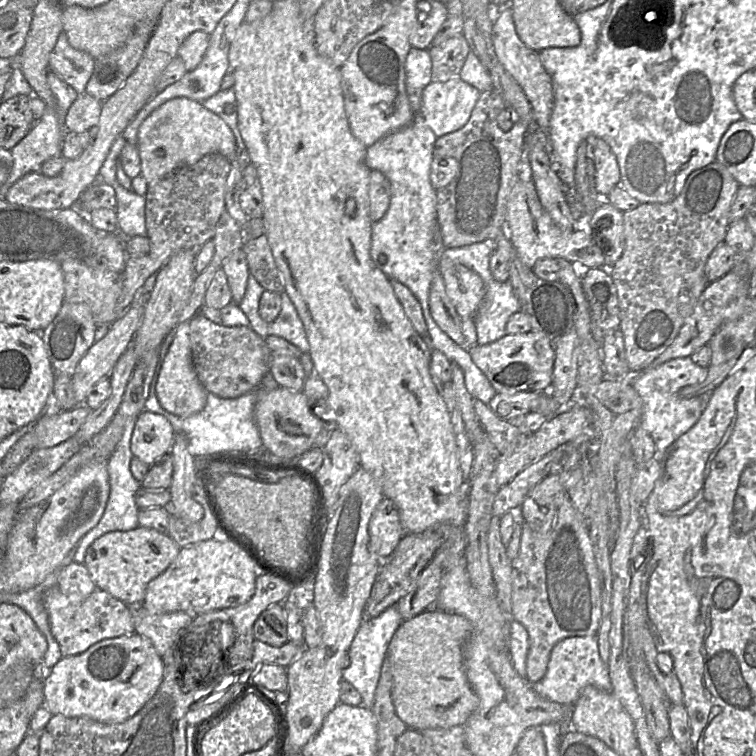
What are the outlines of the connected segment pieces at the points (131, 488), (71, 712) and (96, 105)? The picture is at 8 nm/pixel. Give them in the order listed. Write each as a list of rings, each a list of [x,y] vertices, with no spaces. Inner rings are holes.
[[[137,417],[129,418],[129,421],[125,426],[121,440],[119,441],[114,452],[108,459],[107,469],[109,475],[110,494],[104,514],[99,523],[92,530],[90,530],[75,547],[73,562],[76,562],[78,564],[84,564],[85,555],[88,547],[96,539],[98,539],[105,533],[114,531],[129,531],[139,527],[138,523],[139,508],[137,507],[135,502],[135,495],[136,492],[139,490],[139,488],[141,488],[141,483],[138,482],[133,477],[130,470],[130,463],[133,457],[130,448],[130,443],[136,420]]]
[[[132,633],[105,639],[85,652],[62,657],[44,679],[44,706],[52,714],[86,717],[106,724],[133,717],[153,697],[163,680],[164,665],[152,643]]]
[[[85,93],[79,94],[64,118],[66,132],[85,132],[95,126],[101,114],[102,103]]]

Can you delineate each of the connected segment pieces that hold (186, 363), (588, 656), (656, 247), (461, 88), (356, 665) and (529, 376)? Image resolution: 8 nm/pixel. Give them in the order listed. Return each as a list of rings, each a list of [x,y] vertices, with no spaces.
[[[189,321],[180,322],[176,326],[174,340],[158,376],[156,394],[166,411],[183,418],[202,411],[207,403],[208,392],[200,382],[193,364]]]
[[[597,635],[567,637],[555,644],[550,653],[546,674],[539,681],[532,683],[533,689],[542,697],[561,705],[574,705],[581,691],[593,685],[603,691],[611,691],[608,663],[604,663],[599,654]]]
[[[714,161],[709,165],[692,172],[688,176],[681,193],[673,201],[669,203],[640,203],[637,208],[623,212],[625,249],[621,258],[609,268],[609,274],[617,289],[620,309],[619,330],[624,338],[626,360],[631,374],[638,374],[651,366],[653,361],[673,343],[679,334],[681,327],[693,313],[696,303],[709,284],[705,275],[706,262],[711,253],[726,237],[730,225],[729,213],[731,205],[739,188],[739,183],[734,179],[730,172],[723,165]]]
[[[459,77],[431,81],[421,95],[420,112],[437,138],[461,129],[481,92]]]
[[[392,605],[378,616],[364,619],[350,645],[348,666],[343,671],[343,679],[351,683],[359,691],[362,696],[362,705],[369,709],[372,709],[374,704],[375,691],[387,649],[402,621],[403,618],[397,606]]]
[[[542,333],[506,334],[492,343],[476,344],[468,351],[497,393],[544,392],[552,386],[555,350]]]

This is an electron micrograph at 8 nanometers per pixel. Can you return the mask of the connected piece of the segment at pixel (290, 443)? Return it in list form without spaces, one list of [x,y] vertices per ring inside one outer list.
[[[280,386],[271,390],[260,387],[256,390],[259,393],[254,408],[254,420],[264,448],[284,459],[298,459],[313,447],[323,429],[321,421],[313,414],[306,395]]]

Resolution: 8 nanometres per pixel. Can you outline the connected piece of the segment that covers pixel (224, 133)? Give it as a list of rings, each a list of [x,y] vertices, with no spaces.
[[[186,97],[170,99],[151,112],[139,127],[136,146],[140,156],[141,175],[147,184],[182,166],[195,164],[207,154],[220,154],[230,161],[238,153],[229,126],[202,103]]]

